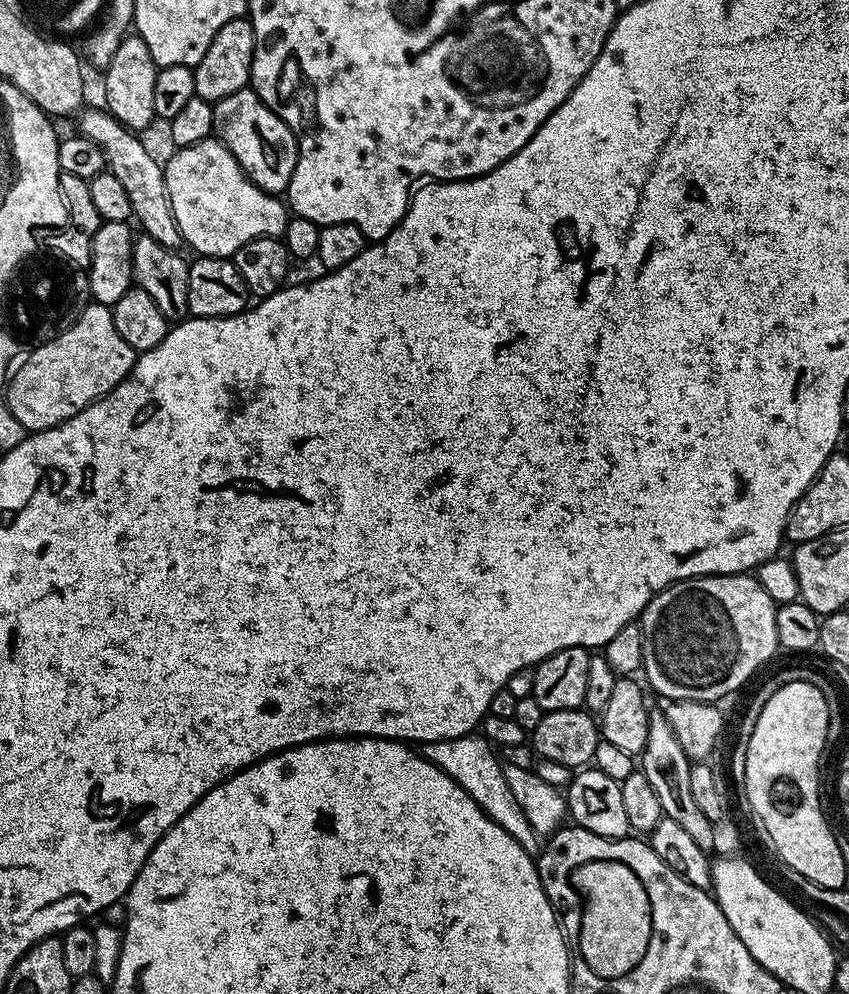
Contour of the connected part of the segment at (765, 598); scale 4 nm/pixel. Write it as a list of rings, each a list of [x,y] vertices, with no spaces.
[[[729,574],[727,576],[693,576],[691,580],[677,580],[669,588],[664,588],[653,600],[644,607],[638,617],[638,623],[642,630],[642,654],[644,662],[642,665],[642,676],[648,679],[647,687],[664,696],[669,700],[706,700],[709,702],[720,702],[723,696],[736,692],[775,652],[778,652],[776,642],[776,609],[778,604],[772,600],[770,594],[763,589],[757,577],[752,574]]]

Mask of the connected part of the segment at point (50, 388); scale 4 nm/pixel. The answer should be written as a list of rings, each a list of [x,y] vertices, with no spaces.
[[[95,302],[85,306],[76,323],[58,334],[58,338],[35,345],[29,352],[32,353],[21,359],[6,384],[10,410],[14,410],[14,418],[29,433],[57,428],[108,395],[131,374],[138,355],[126,338],[118,334],[111,307]]]

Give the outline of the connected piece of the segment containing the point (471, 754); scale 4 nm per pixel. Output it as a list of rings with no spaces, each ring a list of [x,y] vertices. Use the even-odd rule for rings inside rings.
[[[469,734],[449,740],[430,740],[423,745],[422,754],[431,764],[438,766],[450,778],[454,778],[454,782],[458,782],[458,786],[462,786],[462,790],[466,790],[466,794],[470,794],[470,798],[478,802],[480,809],[498,826],[502,826],[506,834],[510,834],[510,838],[517,840],[527,852],[537,851],[538,837],[533,832],[530,822],[526,822],[522,806],[518,806],[514,793],[510,791],[504,764],[489,740],[485,740],[480,734]]]

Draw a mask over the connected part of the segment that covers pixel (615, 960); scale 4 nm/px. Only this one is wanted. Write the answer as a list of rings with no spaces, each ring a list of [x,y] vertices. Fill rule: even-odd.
[[[592,864],[574,874],[574,882],[588,896],[588,910],[582,930],[582,946],[571,948],[570,960],[580,960],[592,976],[618,976],[626,972],[642,954],[648,926],[654,922],[654,902],[638,872],[628,872],[618,864]]]

